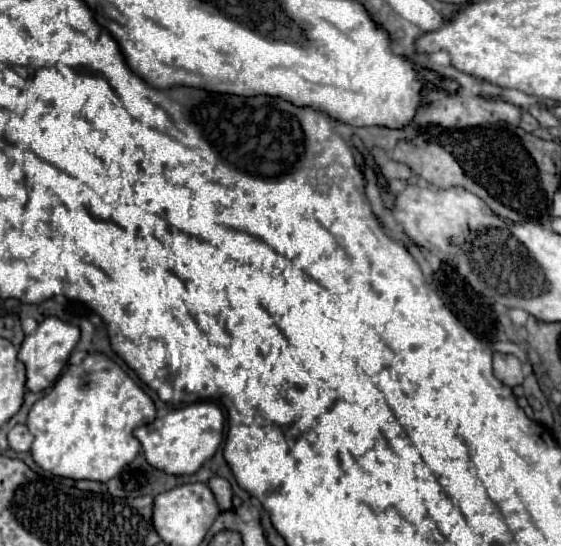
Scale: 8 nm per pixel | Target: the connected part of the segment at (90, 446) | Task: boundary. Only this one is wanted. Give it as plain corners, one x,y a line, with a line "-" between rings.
87,354
81,364
67,366
49,394
33,404
27,426
33,434
31,456
43,470
73,478
107,482
131,464
141,448
133,430
155,420
155,404
131,376
109,356

